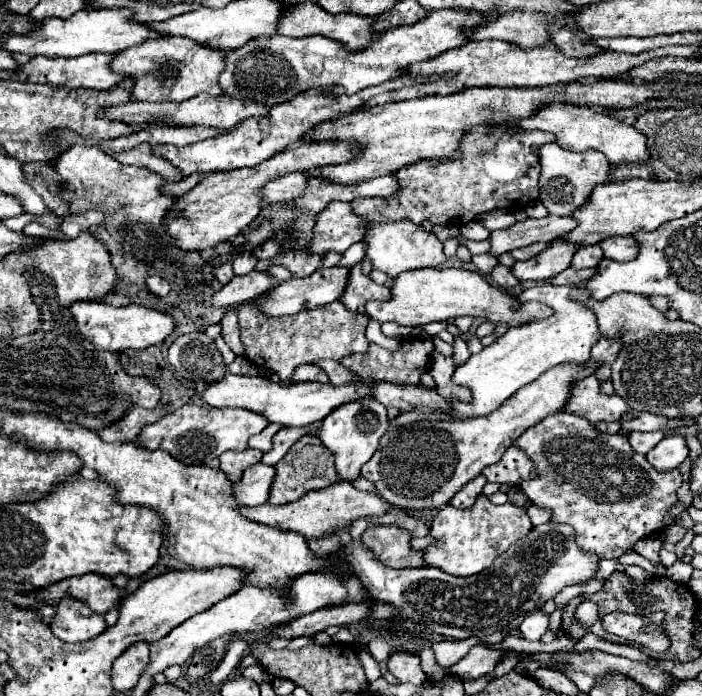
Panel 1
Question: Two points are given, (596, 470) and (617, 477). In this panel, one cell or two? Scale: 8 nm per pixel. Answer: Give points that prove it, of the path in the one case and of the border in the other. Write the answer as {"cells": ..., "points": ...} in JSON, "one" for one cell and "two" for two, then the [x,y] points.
{"cells":"one","points":[[606,473]]}

